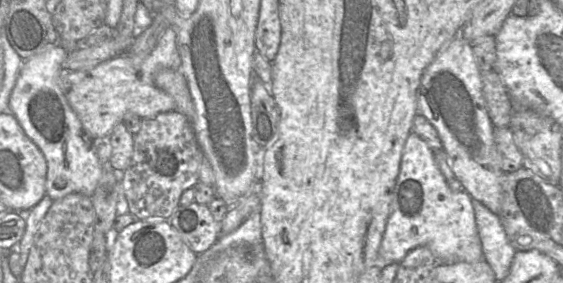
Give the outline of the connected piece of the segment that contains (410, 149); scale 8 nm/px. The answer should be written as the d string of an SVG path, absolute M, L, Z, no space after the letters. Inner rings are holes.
M411 132L402 150L390 213L379 248L379 258L384 263L400 263L411 250L420 246L428 247L440 263L476 263L484 258L472 198L464 189L458 192L451 190L437 166L434 151L421 137Z

